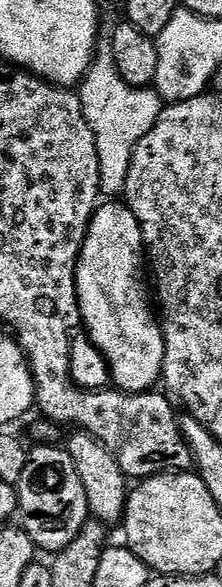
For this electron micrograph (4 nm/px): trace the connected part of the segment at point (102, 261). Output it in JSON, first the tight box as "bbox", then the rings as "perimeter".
{"bbox":[78,202,166,392],"perimeter":[[[122,202],[99,203],[94,209],[94,217],[90,219],[90,229],[86,231],[86,240],[78,256],[78,305],[82,311],[86,335],[98,347],[106,365],[110,367],[113,387],[123,392],[151,391],[162,378],[166,343],[162,337],[159,317],[152,307],[147,281],[146,284],[142,281],[142,268],[144,272],[144,245],[136,214],[132,214],[132,210]]]}

